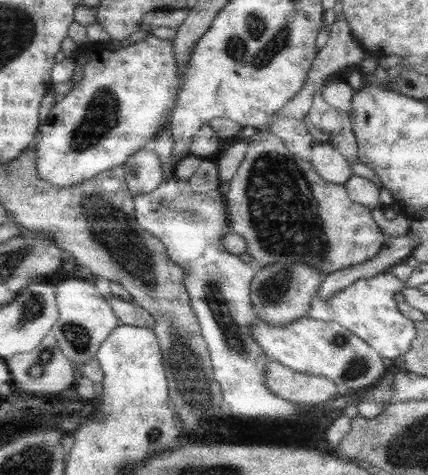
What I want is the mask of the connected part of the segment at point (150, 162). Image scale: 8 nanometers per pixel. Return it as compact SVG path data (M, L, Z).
M151 145L129 155L123 166L125 181L134 196L155 191L163 180L161 161Z

